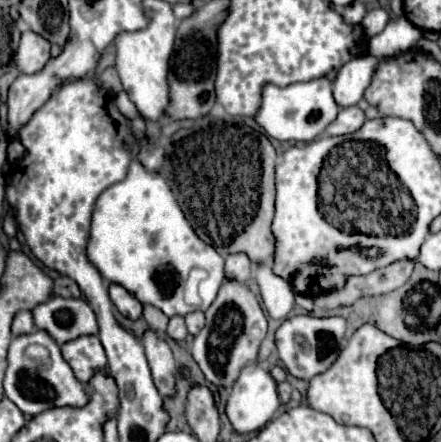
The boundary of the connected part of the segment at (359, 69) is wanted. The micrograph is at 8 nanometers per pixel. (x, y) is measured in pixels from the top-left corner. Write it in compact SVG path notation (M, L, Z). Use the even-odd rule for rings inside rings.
M364 55L364 59L352 59L352 63L346 63L338 71L332 91L338 107L352 107L362 99L364 89L372 79L372 71L376 69L376 63L378 59L374 59L372 55Z

